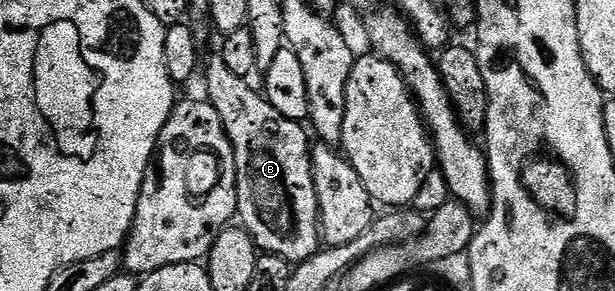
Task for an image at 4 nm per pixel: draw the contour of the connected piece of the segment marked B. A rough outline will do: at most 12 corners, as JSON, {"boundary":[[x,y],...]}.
{"boundary":[[207,58],[239,224],[289,263],[322,249],[309,130]]}

